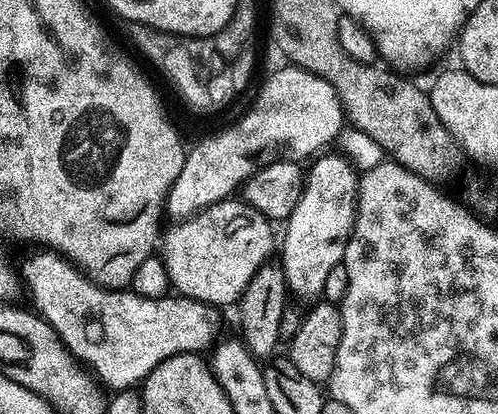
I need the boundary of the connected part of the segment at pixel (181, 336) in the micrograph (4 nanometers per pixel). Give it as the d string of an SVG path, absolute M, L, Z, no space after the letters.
M41 253L26 268L25 283L30 284L34 292L35 311L48 321L50 327L62 338L64 347L94 373L101 385L108 390L131 389L139 385L166 358L178 354L194 352L205 353L217 343L220 332L219 307L192 300L189 296L169 294L158 298L142 298L131 290L100 289L79 269L68 264L61 257Z

